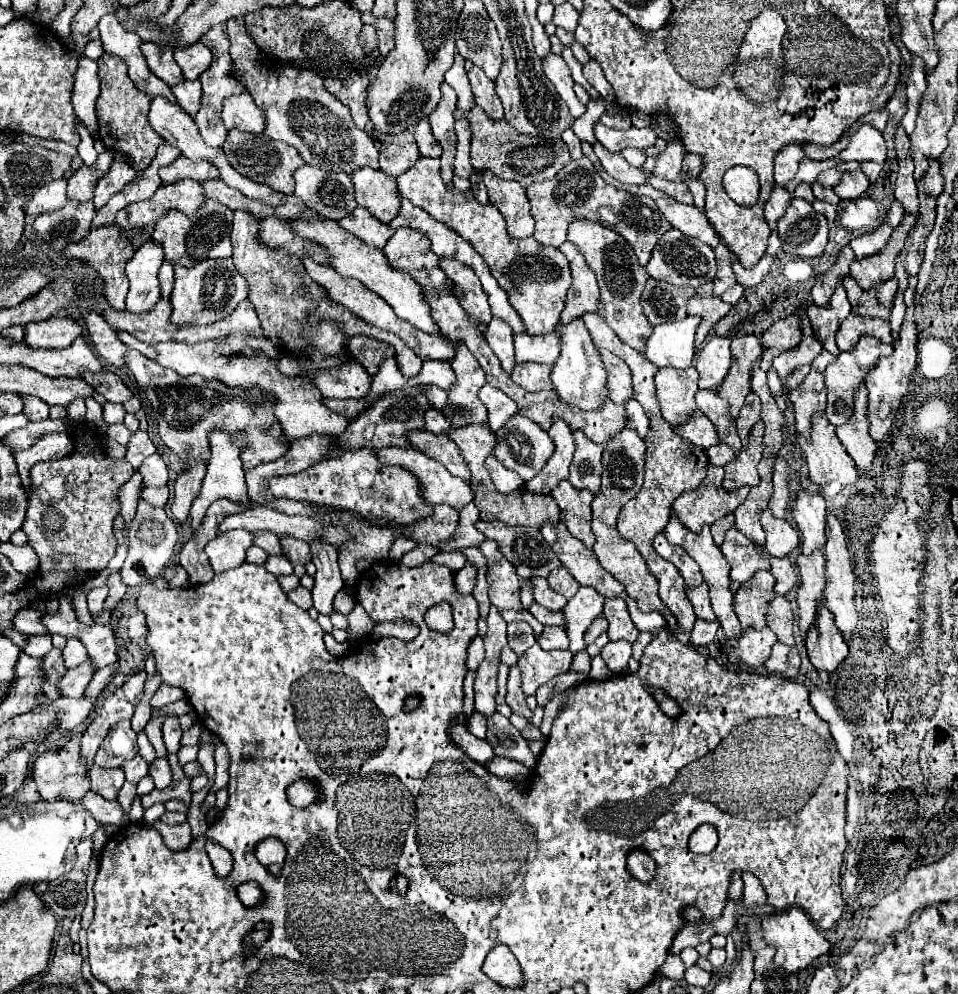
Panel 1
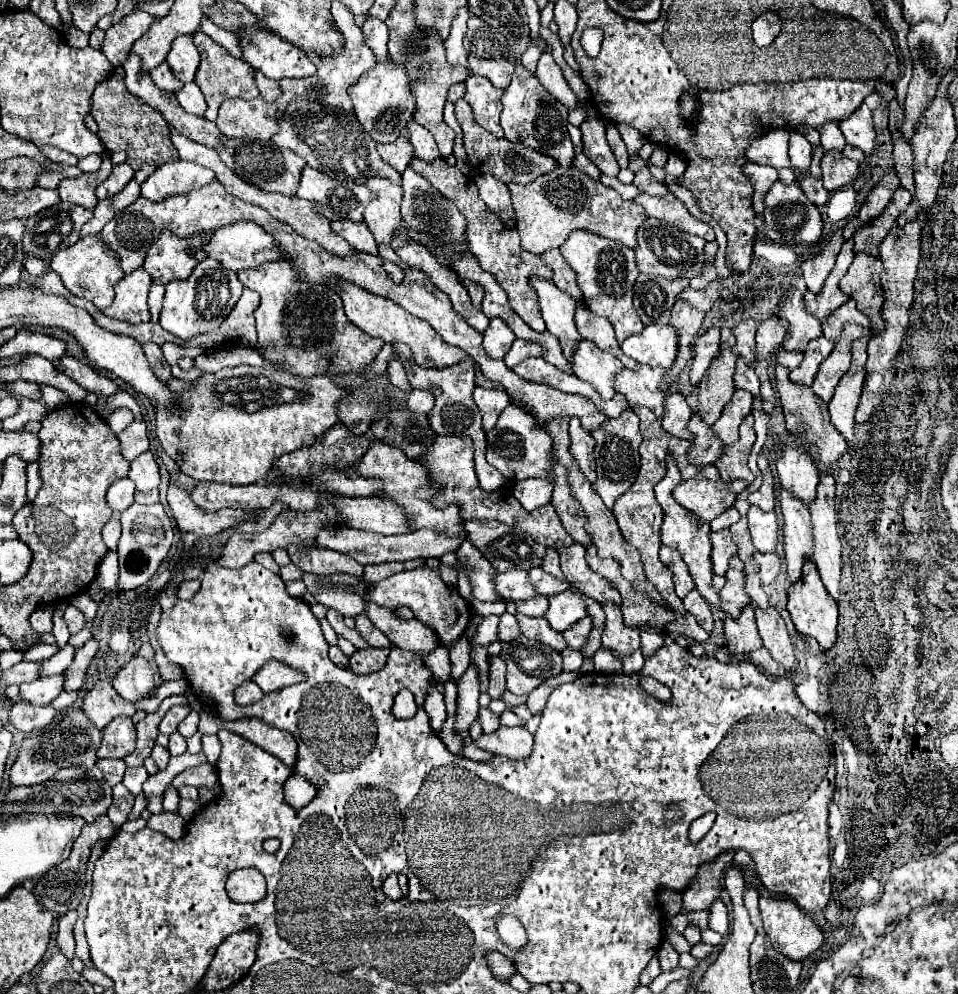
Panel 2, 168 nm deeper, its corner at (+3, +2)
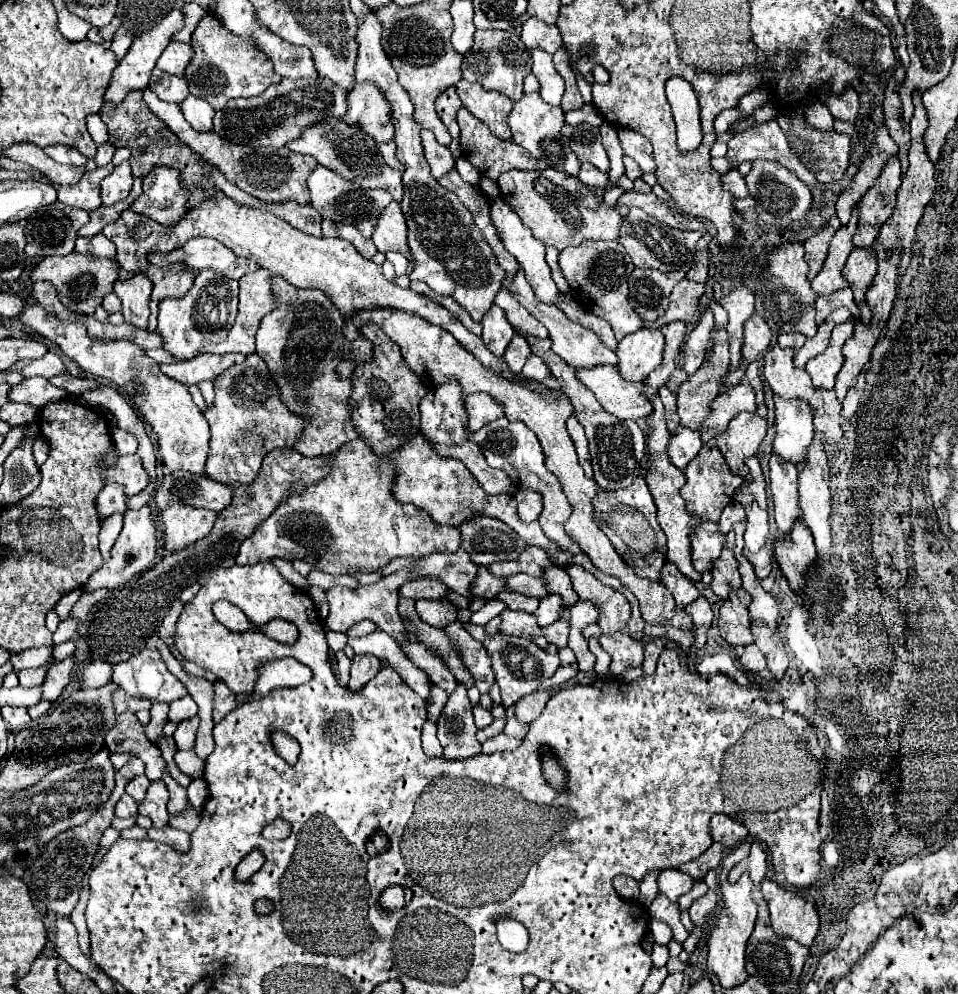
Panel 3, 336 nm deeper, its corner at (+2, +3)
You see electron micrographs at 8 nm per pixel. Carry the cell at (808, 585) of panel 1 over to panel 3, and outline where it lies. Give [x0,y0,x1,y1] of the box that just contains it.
[770,453,802,535]

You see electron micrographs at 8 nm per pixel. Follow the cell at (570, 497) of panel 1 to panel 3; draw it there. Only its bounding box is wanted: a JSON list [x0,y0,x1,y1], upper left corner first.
[472,417,580,555]

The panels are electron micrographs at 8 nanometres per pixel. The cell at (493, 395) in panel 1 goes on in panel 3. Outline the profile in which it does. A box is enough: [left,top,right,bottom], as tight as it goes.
[464,393,504,431]

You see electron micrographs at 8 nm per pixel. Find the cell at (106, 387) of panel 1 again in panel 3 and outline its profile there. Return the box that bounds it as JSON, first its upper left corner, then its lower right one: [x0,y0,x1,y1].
[16,351,68,379]

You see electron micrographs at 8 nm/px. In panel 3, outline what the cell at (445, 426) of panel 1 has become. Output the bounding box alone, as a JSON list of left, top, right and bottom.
[256,275,372,457]

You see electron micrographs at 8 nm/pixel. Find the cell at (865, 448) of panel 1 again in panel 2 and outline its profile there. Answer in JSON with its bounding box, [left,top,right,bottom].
[829,340,867,442]

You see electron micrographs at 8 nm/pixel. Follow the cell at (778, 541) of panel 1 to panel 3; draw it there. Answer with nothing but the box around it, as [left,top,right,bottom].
[744,503,768,551]

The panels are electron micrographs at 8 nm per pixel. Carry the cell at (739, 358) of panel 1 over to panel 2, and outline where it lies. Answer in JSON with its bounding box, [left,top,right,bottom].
[695,328,737,426]

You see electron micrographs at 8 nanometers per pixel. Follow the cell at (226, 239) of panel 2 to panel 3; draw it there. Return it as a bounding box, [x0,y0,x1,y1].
[150,237,248,279]

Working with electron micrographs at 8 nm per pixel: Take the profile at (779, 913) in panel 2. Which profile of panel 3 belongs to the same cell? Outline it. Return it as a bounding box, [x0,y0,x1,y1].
[762,879,818,947]

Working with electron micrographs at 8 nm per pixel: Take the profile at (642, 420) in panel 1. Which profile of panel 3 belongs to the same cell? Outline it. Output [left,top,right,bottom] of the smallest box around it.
[522,355,560,389]

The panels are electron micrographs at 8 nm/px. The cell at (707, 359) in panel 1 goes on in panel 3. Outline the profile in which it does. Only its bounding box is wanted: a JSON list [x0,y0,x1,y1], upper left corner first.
[684,309,714,375]

